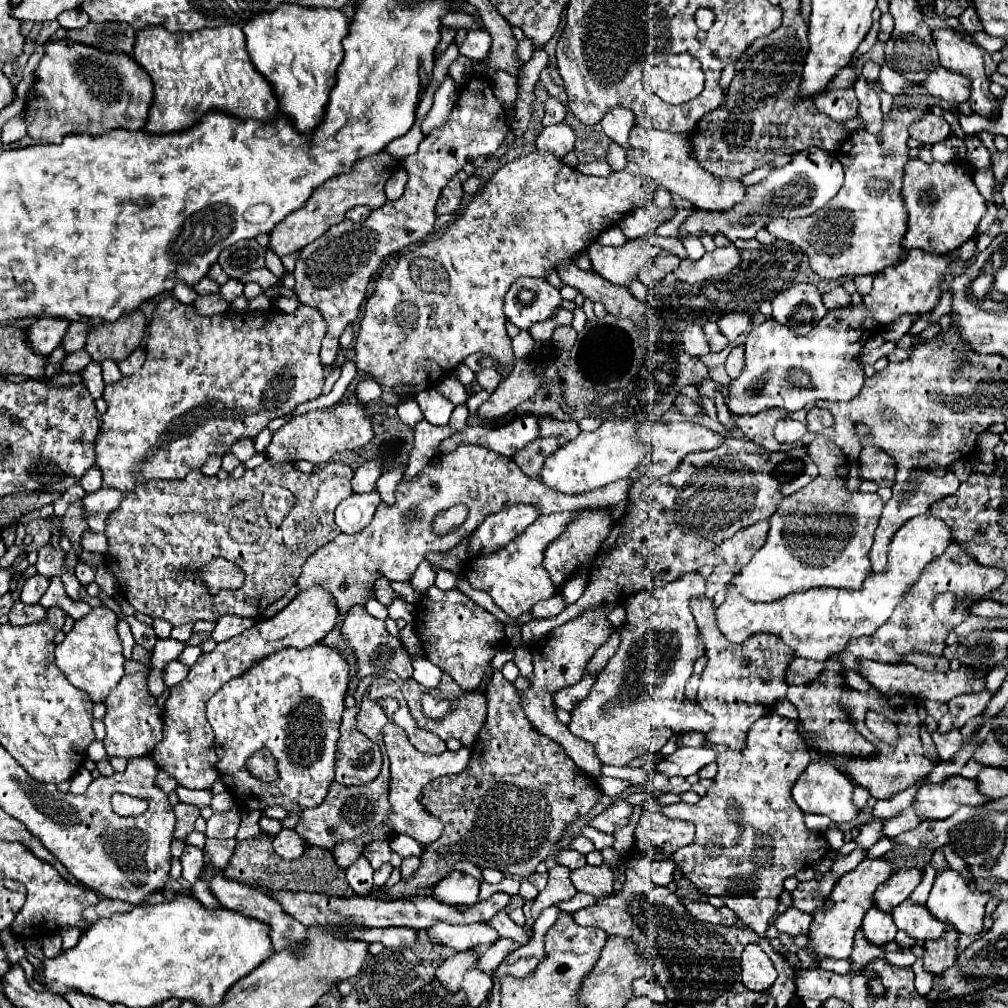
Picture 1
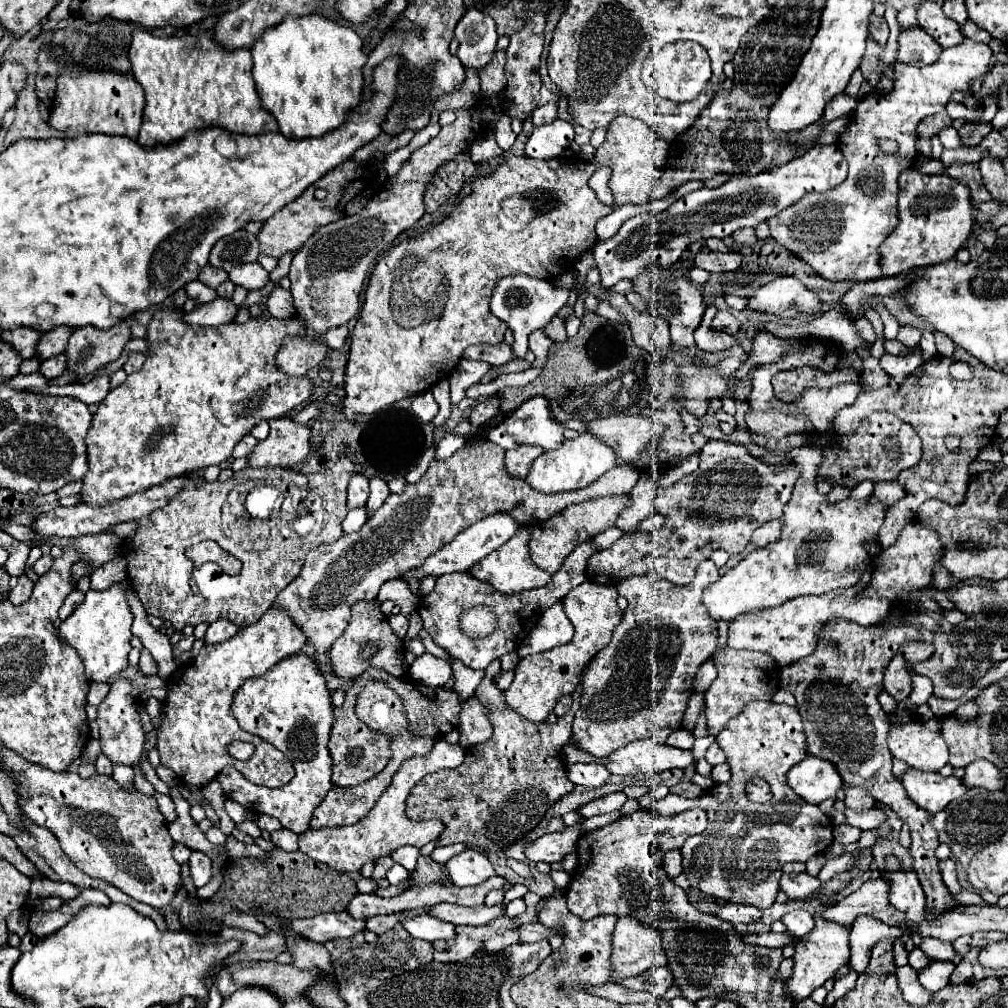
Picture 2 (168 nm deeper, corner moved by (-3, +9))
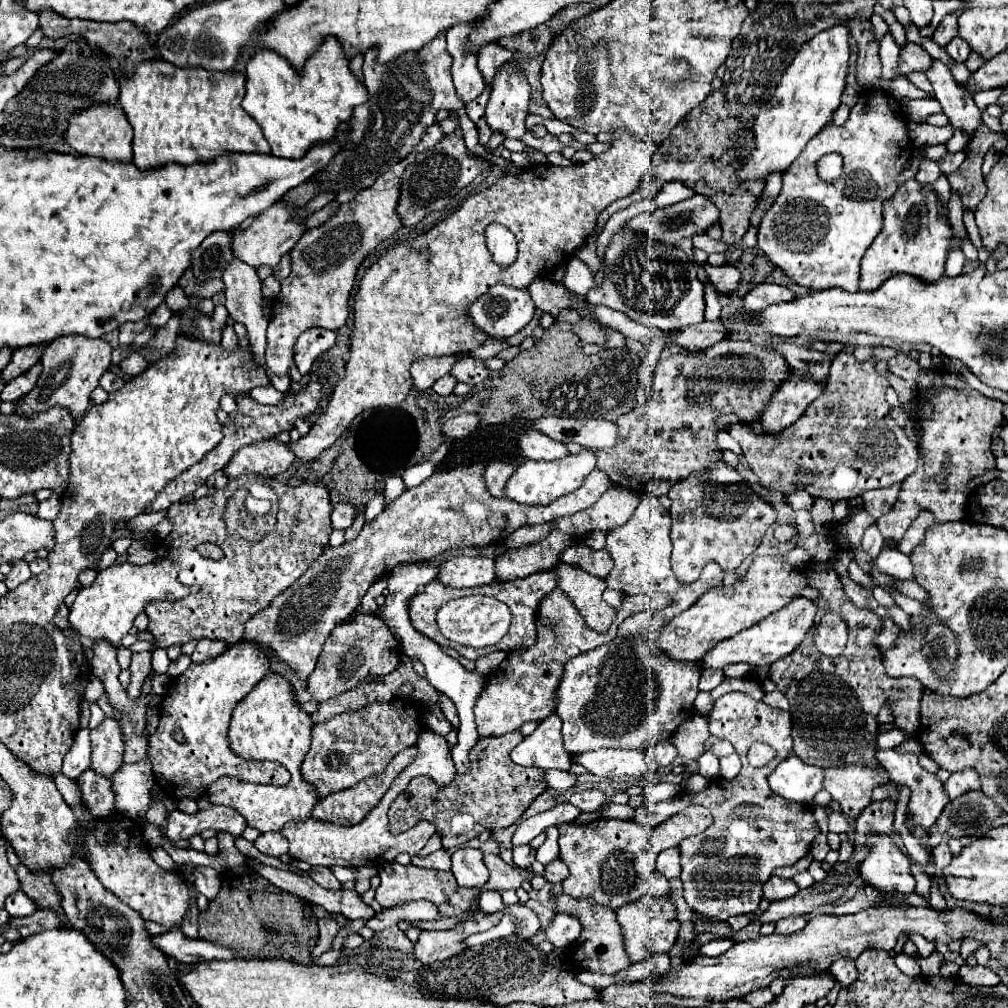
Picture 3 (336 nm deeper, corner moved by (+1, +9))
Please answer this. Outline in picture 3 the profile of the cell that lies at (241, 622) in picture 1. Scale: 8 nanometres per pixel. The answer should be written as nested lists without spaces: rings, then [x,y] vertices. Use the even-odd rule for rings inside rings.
[[[202,638],[198,640],[196,644],[196,650],[192,654],[192,662],[206,662],[206,660],[212,660],[216,656],[220,656],[222,652],[226,652],[228,644],[220,642],[220,640],[208,640],[208,638]]]

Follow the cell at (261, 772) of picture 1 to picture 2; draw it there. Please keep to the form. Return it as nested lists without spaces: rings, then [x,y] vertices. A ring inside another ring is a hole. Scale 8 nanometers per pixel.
[[[270,608],[270,612],[266,612],[258,622],[250,624],[250,628],[240,628],[230,640],[224,640],[222,644],[204,644],[200,654],[194,660],[190,660],[188,664],[184,664],[178,670],[178,676],[174,674],[166,682],[168,696],[162,706],[162,722],[160,722],[160,730],[158,730],[158,752],[160,752],[162,764],[166,768],[170,768],[180,780],[184,780],[188,784],[196,784],[196,786],[206,786],[210,780],[214,780],[218,776],[218,772],[226,764],[236,766],[254,784],[262,784],[268,788],[280,788],[284,784],[288,784],[294,776],[294,768],[292,768],[290,760],[282,752],[278,752],[278,748],[274,748],[272,744],[264,744],[258,736],[244,732],[238,726],[238,722],[234,720],[234,716],[230,716],[230,704],[232,704],[234,692],[244,684],[244,680],[262,676],[278,660],[286,658],[294,652],[300,652],[304,644],[306,644],[306,634],[298,628],[298,624],[294,624],[290,620],[290,616],[286,616],[284,608]],[[236,740],[254,744],[256,746],[254,756],[244,762],[232,758],[226,752],[226,746],[230,746]]]

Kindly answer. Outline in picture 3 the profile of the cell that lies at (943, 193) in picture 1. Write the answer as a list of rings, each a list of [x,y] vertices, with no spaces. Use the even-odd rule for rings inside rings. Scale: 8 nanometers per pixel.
[[[908,180],[906,184],[902,184],[892,198],[888,198],[884,202],[884,222],[882,222],[882,230],[880,234],[874,238],[874,242],[870,244],[870,248],[866,250],[866,254],[860,260],[860,292],[870,292],[874,288],[878,288],[882,282],[886,282],[890,276],[904,272],[910,274],[922,282],[936,282],[944,276],[944,262],[948,256],[948,246],[950,246],[950,224],[946,218],[940,218],[940,204],[936,200],[936,192],[930,186],[922,186],[916,180]]]

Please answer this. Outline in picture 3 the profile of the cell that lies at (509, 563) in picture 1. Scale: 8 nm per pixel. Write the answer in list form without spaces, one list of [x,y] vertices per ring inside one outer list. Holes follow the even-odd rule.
[[[454,556],[440,566],[436,578],[450,588],[474,588],[490,584],[490,580],[496,580],[494,560],[480,556]]]

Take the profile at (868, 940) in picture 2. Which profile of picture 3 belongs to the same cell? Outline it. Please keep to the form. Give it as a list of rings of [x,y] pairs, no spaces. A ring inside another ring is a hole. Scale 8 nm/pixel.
[[[838,960],[838,962],[834,962],[830,966],[830,974],[840,984],[840,988],[850,986],[856,980],[856,976],[858,976],[856,966],[854,966],[854,960]]]

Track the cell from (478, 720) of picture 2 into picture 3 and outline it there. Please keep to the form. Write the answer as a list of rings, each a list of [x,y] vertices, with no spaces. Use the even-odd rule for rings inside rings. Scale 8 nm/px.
[[[554,588],[546,598],[542,598],[542,604],[538,604],[538,616],[536,616],[536,634],[538,644],[522,650],[522,652],[510,652],[506,660],[498,666],[498,670],[490,672],[486,676],[486,684],[476,700],[474,716],[480,736],[504,736],[508,732],[518,730],[524,722],[542,722],[550,714],[554,714],[554,692],[560,682],[564,664],[588,650],[594,650],[602,644],[608,644],[616,636],[618,624],[642,610],[650,608],[650,596],[624,596],[624,602],[616,610],[616,620],[612,622],[610,630],[606,634],[598,634],[590,630],[584,624],[584,618],[576,610],[576,606],[568,600],[568,596],[562,594],[562,590]],[[542,620],[558,620],[556,630],[542,628]]]

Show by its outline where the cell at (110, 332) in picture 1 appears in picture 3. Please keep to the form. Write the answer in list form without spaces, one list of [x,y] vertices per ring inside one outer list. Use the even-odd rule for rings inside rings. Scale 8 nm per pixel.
[[[62,336],[54,342],[50,342],[44,348],[44,354],[40,358],[42,372],[38,378],[36,388],[32,388],[26,396],[20,398],[16,404],[14,414],[18,416],[34,416],[38,412],[50,410],[52,406],[62,406],[70,412],[70,416],[76,420],[90,408],[90,394],[98,386],[100,376],[110,366],[110,354],[112,348],[102,338],[86,338],[86,336]]]

